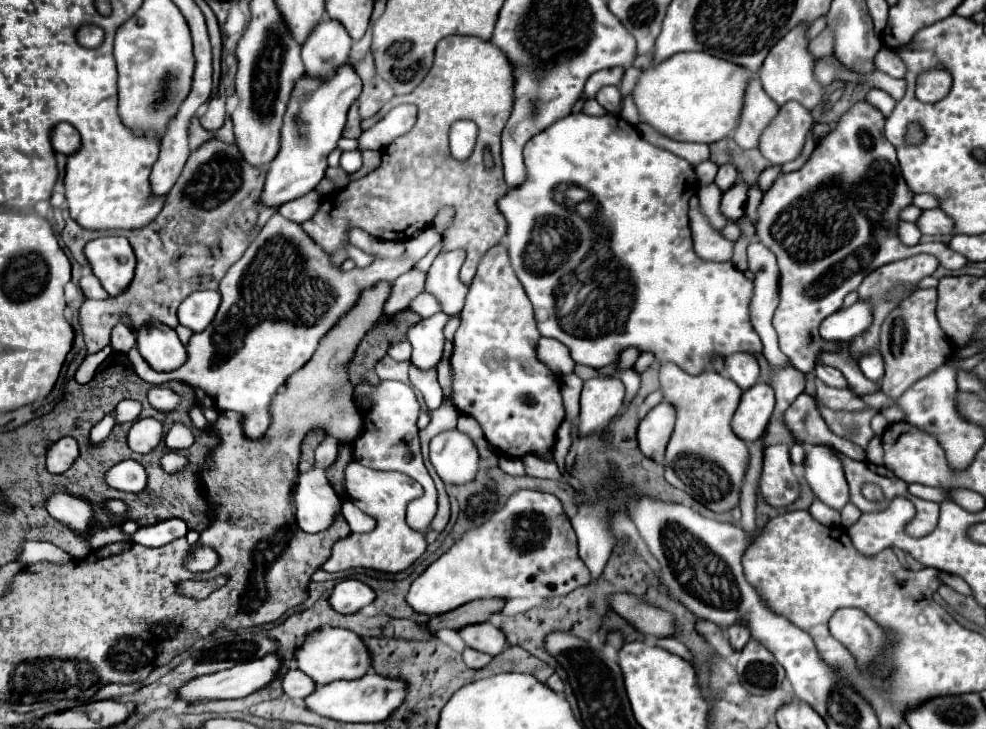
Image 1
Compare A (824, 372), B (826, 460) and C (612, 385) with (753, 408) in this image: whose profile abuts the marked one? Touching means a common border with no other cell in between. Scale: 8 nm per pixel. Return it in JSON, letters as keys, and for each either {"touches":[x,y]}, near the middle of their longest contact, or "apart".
{"A":"apart","B":"apart","C":"apart"}

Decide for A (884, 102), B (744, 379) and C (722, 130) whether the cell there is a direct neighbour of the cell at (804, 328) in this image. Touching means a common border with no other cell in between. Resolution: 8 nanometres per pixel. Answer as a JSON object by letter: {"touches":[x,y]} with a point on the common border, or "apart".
{"A":{"touches":[876,107]},"B":"apart","C":"apart"}

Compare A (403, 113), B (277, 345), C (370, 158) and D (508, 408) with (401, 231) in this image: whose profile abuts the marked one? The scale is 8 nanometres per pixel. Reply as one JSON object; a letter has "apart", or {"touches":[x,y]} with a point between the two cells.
{"A":{"touches":[388,112]},"B":{"touches":[382,238]},"C":{"touches":[370,170]},"D":{"touches":[480,258]}}

